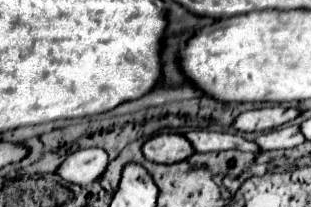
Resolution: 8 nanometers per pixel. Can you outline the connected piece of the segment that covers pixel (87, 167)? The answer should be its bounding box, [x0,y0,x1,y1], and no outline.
[57,148,109,186]

